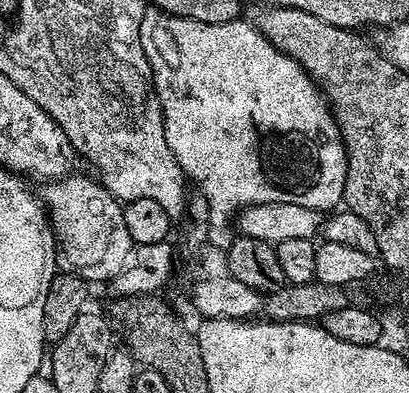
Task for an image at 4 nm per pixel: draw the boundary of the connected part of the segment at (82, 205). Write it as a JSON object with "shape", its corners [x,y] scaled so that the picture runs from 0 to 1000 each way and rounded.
{"shape":[[[181,438],[156,453],[115,461],[105,471],[112,476],[105,478],[103,494],[98,491],[98,511],[120,552],[122,580],[132,588],[137,677],[149,695],[181,697],[215,723],[267,720],[289,700],[313,641],[330,626],[328,613],[313,601],[313,580],[303,573],[301,517],[276,504],[249,476],[247,463],[227,450],[196,453],[188,443]]]}

